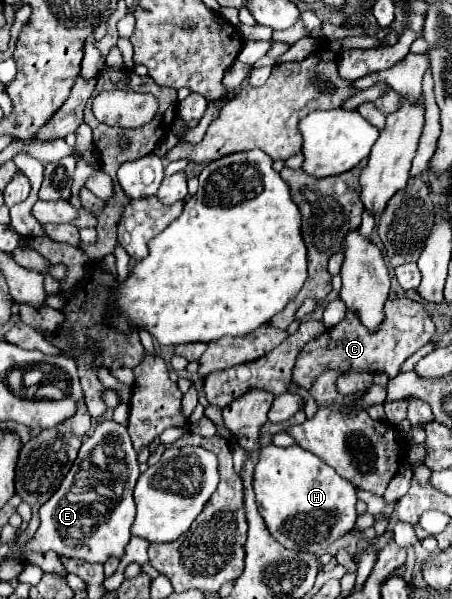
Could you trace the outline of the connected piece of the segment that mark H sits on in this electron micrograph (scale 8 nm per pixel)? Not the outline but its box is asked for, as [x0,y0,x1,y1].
[252,445,356,553]

